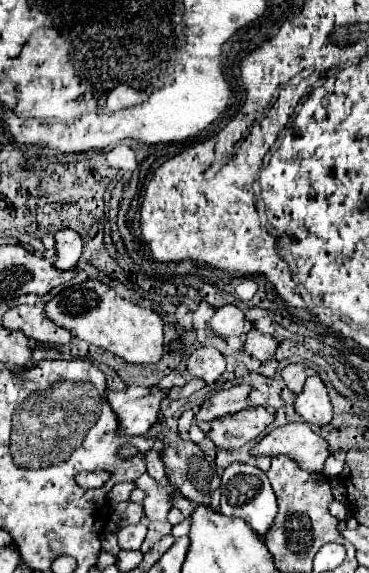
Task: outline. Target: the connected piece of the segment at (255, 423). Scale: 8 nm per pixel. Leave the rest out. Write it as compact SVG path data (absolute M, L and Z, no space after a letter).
M246 407L234 415L220 417L210 423L210 439L220 449L238 449L264 433L274 421L266 407Z

